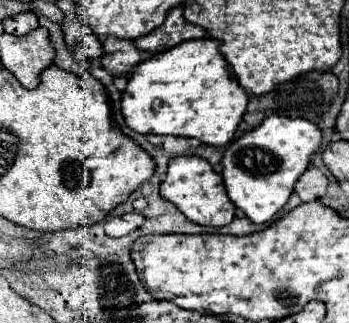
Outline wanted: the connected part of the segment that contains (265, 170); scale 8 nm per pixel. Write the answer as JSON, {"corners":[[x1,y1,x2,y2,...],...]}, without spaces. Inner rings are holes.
{"corners":[[267,116,261,126,231,142,223,154,223,182,231,202,255,224,269,222,289,200,295,182,311,164,323,132,305,118]]}

